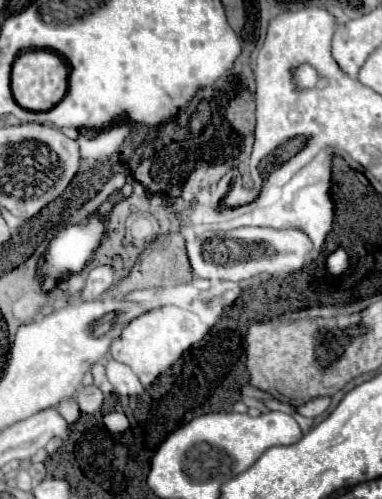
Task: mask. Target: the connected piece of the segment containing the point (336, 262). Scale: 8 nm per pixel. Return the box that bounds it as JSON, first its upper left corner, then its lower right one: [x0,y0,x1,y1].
[325,248,351,278]

